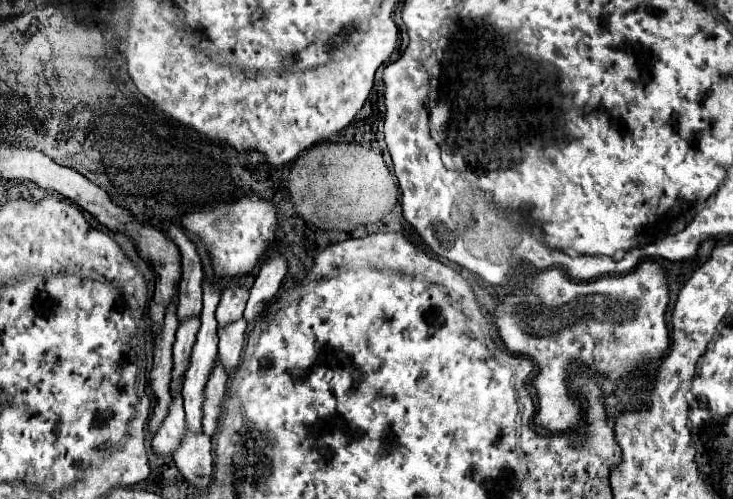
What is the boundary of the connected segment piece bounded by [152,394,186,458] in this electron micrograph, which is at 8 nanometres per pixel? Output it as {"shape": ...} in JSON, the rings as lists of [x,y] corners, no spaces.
{"shape":[[[176,394],[166,420],[162,422],[160,430],[152,438],[152,450],[158,456],[172,458],[172,452],[180,446],[180,440],[182,440],[184,432],[186,432],[186,424],[184,424],[182,398],[180,398],[180,394]]]}

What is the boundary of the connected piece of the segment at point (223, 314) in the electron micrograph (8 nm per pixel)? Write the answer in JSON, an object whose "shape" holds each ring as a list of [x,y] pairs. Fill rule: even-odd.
{"shape":[[[230,284],[226,288],[226,292],[222,292],[222,300],[216,308],[218,328],[222,328],[222,326],[226,326],[234,320],[240,320],[242,312],[244,312],[244,306],[246,306],[246,300],[248,300],[248,290],[242,288],[242,286]]]}

